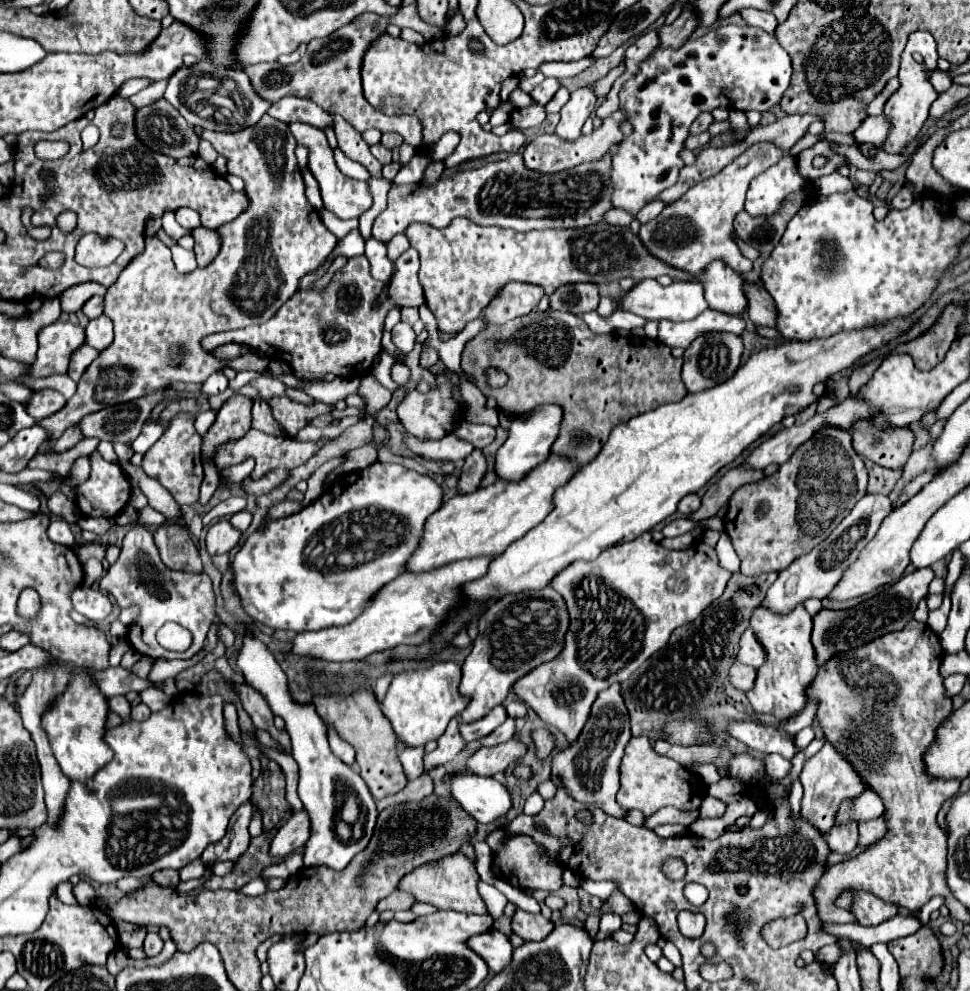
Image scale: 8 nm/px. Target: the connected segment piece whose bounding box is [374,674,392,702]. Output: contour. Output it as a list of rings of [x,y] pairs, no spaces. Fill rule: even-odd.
[[[384,674],[384,676],[378,678],[378,682],[376,682],[376,686],[374,686],[374,694],[376,694],[378,702],[382,702],[386,690],[388,690],[388,686],[390,686],[390,680],[392,680],[392,674]]]

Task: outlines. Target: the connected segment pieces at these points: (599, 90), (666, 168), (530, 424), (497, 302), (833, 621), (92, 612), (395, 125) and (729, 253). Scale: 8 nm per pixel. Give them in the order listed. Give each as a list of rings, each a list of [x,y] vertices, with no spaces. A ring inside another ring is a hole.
[[[625,59],[621,62],[621,64],[611,70],[606,78],[601,78],[598,81],[593,83],[593,90],[596,96],[606,96],[608,92],[610,91],[612,84],[618,78],[622,75],[622,72],[625,70]]]
[[[714,26],[710,28],[710,32],[698,38],[688,38],[678,50],[664,48],[652,52],[646,60],[638,64],[636,76],[624,82],[624,86],[618,92],[620,108],[626,112],[626,118],[632,124],[634,132],[616,144],[616,152],[612,154],[612,206],[628,212],[630,216],[636,216],[638,210],[648,202],[654,202],[662,190],[676,184],[678,172],[684,166],[680,152],[684,150],[686,138],[690,136],[690,126],[700,112],[712,112],[714,108],[766,112],[780,102],[782,94],[790,86],[790,76],[792,60],[788,52],[778,44],[774,34],[768,34],[762,28],[754,26]]]
[[[548,404],[548,406],[536,408],[528,414],[520,414],[510,426],[508,440],[502,444],[502,448],[496,454],[498,478],[520,480],[520,478],[524,478],[524,474],[528,474],[532,468],[536,468],[540,462],[544,462],[550,454],[554,440],[560,434],[560,422],[562,422],[562,408],[556,404]]]
[[[508,282],[508,286],[504,286],[482,310],[480,318],[484,320],[484,326],[506,324],[508,320],[526,316],[530,310],[534,310],[542,296],[544,290],[536,284]]]
[[[918,568],[918,570],[902,576],[896,584],[884,588],[882,592],[874,594],[872,598],[860,602],[854,608],[846,608],[846,610],[822,608],[818,614],[814,614],[812,616],[812,620],[814,620],[812,646],[816,652],[818,668],[824,666],[836,654],[856,650],[856,648],[864,646],[866,642],[872,642],[884,634],[902,630],[912,620],[918,602],[926,596],[928,584],[932,582],[932,578],[934,578],[934,572],[930,568]]]
[[[78,586],[76,590],[70,592],[70,600],[76,612],[86,616],[88,620],[100,622],[112,614],[112,602],[106,594],[102,594],[96,588],[88,586]]]
[[[412,2],[408,6],[400,6],[398,12],[392,16],[378,16],[378,14],[364,12],[352,22],[348,22],[346,26],[340,26],[338,30],[334,30],[332,34],[324,38],[314,38],[312,42],[308,42],[308,52],[296,64],[282,66],[280,62],[260,62],[260,64],[246,66],[244,70],[250,74],[252,86],[256,86],[256,92],[264,94],[264,98],[268,98],[270,102],[276,102],[284,96],[310,98],[326,112],[344,116],[358,132],[378,128],[380,132],[398,132],[404,138],[404,142],[420,142],[422,126],[416,118],[380,114],[376,108],[372,108],[366,102],[362,94],[362,76],[360,76],[362,58],[366,50],[386,32],[390,24],[398,28],[412,28],[424,34],[426,40],[436,40],[442,36],[442,30],[436,30],[436,26],[428,26],[426,22],[422,22],[416,10],[416,2]]]
[[[756,142],[748,146],[746,152],[734,158],[722,172],[704,182],[698,182],[680,200],[668,204],[658,218],[642,224],[640,238],[648,250],[656,254],[656,258],[680,270],[688,270],[690,274],[700,274],[700,270],[704,270],[714,260],[724,262],[738,274],[750,272],[752,262],[740,254],[736,242],[732,240],[732,222],[736,214],[744,210],[750,180],[774,166],[782,156],[784,150],[772,142]]]

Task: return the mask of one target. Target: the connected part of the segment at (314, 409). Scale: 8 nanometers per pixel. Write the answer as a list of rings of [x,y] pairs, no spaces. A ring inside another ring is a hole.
[[[274,396],[268,400],[272,416],[282,424],[282,428],[294,438],[300,428],[304,428],[312,418],[326,414],[330,410],[330,404],[312,402],[312,404],[300,404],[290,400],[288,396]]]

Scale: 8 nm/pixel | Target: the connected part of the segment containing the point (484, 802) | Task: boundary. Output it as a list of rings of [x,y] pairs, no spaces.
[[[458,770],[450,778],[454,798],[464,810],[482,824],[490,824],[510,810],[510,792],[494,778],[476,776],[468,770]]]

